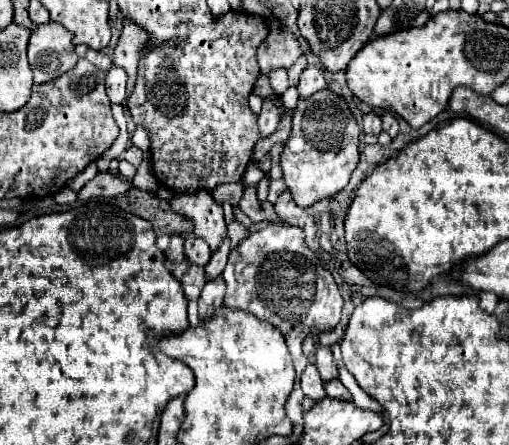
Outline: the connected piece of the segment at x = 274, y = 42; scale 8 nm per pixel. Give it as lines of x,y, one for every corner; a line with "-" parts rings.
273,29
267,39
259,45
257,61
263,75
269,75
273,69
283,67
289,69
301,57
301,45
291,31

